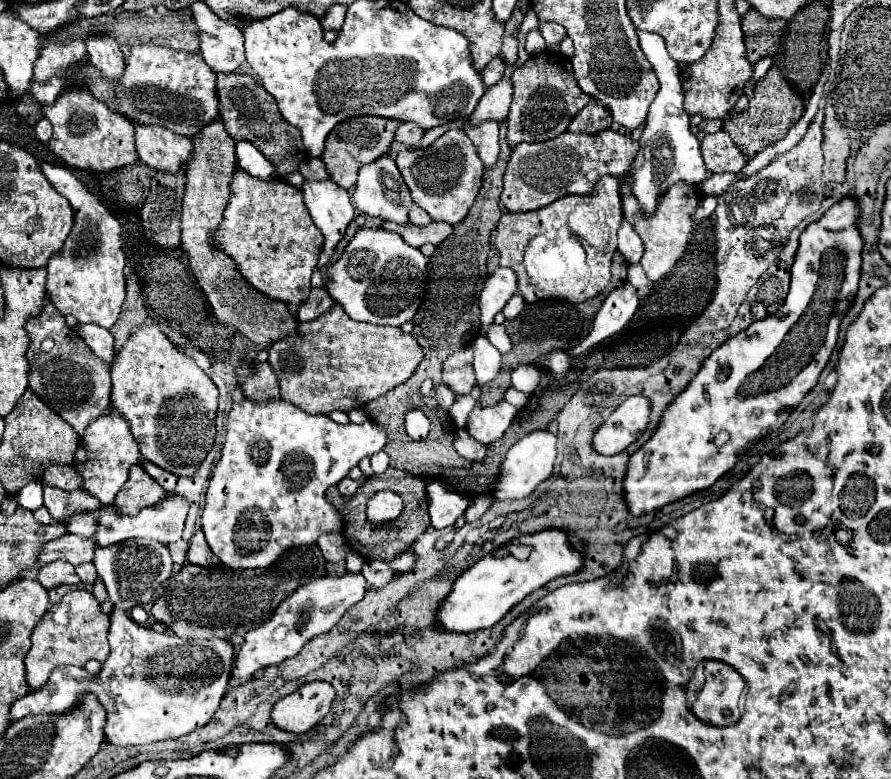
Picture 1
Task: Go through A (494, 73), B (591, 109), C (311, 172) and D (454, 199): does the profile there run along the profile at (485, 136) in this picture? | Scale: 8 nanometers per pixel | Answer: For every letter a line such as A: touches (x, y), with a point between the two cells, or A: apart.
A: apart
B: apart
C: apart
D: touches (474, 147)

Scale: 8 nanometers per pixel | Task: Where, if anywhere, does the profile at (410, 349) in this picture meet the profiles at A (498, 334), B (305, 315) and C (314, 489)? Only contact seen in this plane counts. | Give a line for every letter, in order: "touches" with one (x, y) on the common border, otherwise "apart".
A: apart
B: touches (318, 316)
C: touches (300, 408)

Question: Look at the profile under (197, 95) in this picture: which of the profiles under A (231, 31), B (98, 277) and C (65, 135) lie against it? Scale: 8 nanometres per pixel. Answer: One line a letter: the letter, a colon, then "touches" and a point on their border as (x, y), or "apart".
A: touches (206, 62)
B: apart
C: touches (94, 97)

